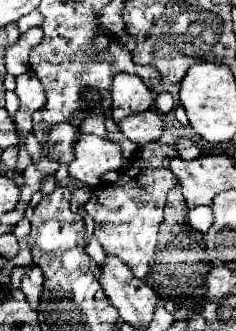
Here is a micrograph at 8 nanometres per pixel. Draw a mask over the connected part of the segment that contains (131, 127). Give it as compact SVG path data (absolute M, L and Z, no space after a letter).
M147 110L147 112L139 112L135 116L127 116L117 126L127 140L131 140L139 146L153 142L163 134L163 118L155 110Z

